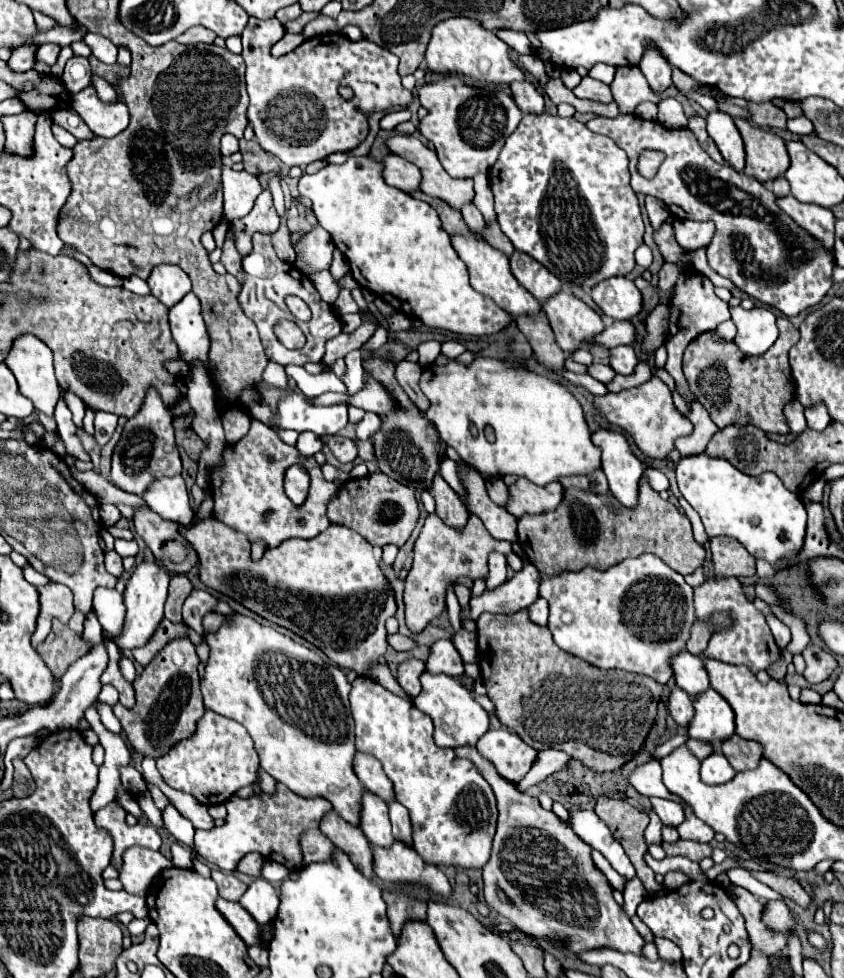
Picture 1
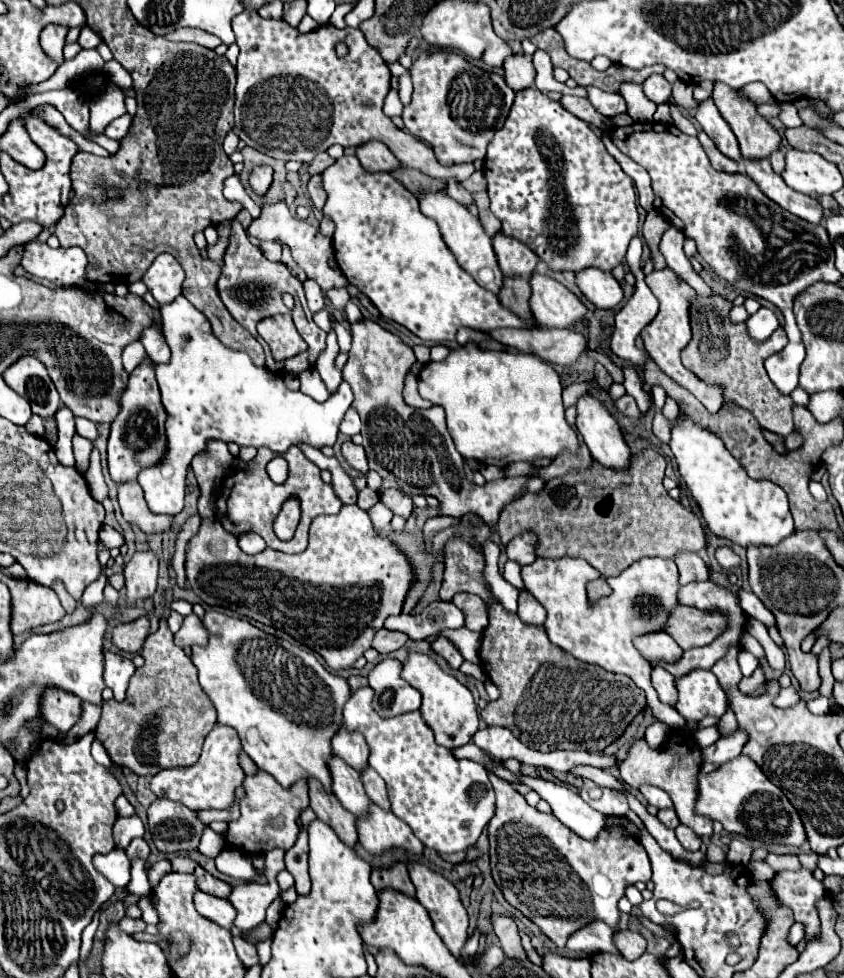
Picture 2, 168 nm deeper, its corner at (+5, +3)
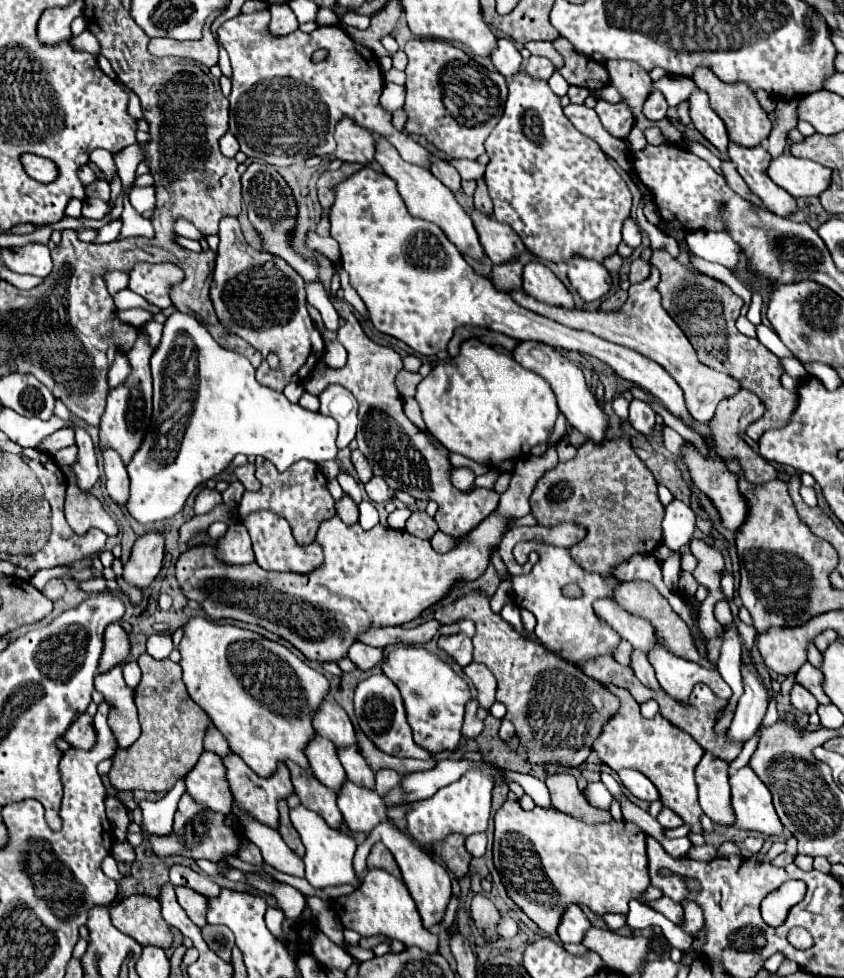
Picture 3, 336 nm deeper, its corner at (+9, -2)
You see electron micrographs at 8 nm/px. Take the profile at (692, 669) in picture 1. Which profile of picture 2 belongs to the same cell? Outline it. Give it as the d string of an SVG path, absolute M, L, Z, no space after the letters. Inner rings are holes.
M653 632L653 634L643 634L635 638L635 648L645 656L645 658L663 658L667 662L675 662L681 656L681 648L675 644L667 632Z

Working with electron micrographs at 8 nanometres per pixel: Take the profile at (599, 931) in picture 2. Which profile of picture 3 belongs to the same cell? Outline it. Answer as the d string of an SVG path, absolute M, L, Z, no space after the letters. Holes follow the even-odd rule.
M569 905L559 925L559 939L563 943L581 943L585 933L591 929L591 921L579 905Z

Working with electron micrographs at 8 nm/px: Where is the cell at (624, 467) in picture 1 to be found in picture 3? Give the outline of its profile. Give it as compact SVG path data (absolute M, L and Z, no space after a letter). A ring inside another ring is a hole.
M523 341L513 351L513 357L525 369L535 371L537 375L541 375L551 385L551 389L557 395L557 405L573 429L577 429L585 439L593 441L595 445L603 443L605 433L607 433L607 425L609 425L609 417L605 415L605 411L599 407L597 399L593 397L593 393L585 385L585 377L577 365L573 365L567 357L563 357L561 351L557 351L555 347L547 347L547 345L537 343L537 341Z

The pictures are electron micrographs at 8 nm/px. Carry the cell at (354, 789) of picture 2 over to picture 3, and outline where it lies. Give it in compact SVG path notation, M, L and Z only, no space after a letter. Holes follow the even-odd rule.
M315 735L315 741L311 741L311 745L307 745L305 749L307 759L311 763L313 775L329 789L333 789L335 793L341 791L341 787L347 781L347 773L337 757L337 749L335 745L331 745L329 741L325 741L323 737Z

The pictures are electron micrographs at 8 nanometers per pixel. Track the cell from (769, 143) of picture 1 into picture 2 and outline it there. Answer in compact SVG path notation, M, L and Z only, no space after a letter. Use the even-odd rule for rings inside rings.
M715 82L713 86L713 100L715 106L719 108L721 116L729 122L733 134L739 140L739 148L741 148L741 156L743 158L769 158L771 152L775 152L781 144L781 136L777 134L777 130L757 112L757 104L751 102L741 90L735 88L727 88L725 84Z

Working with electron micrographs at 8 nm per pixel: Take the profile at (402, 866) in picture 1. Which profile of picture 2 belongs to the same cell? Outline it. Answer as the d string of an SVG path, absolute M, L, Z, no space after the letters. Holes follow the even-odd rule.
M373 802L367 816L357 818L357 832L359 842L371 854L379 854L395 846L417 856L423 852L423 844L411 832L411 828L407 828L407 824L403 824L403 820L399 820L391 810L383 810Z

